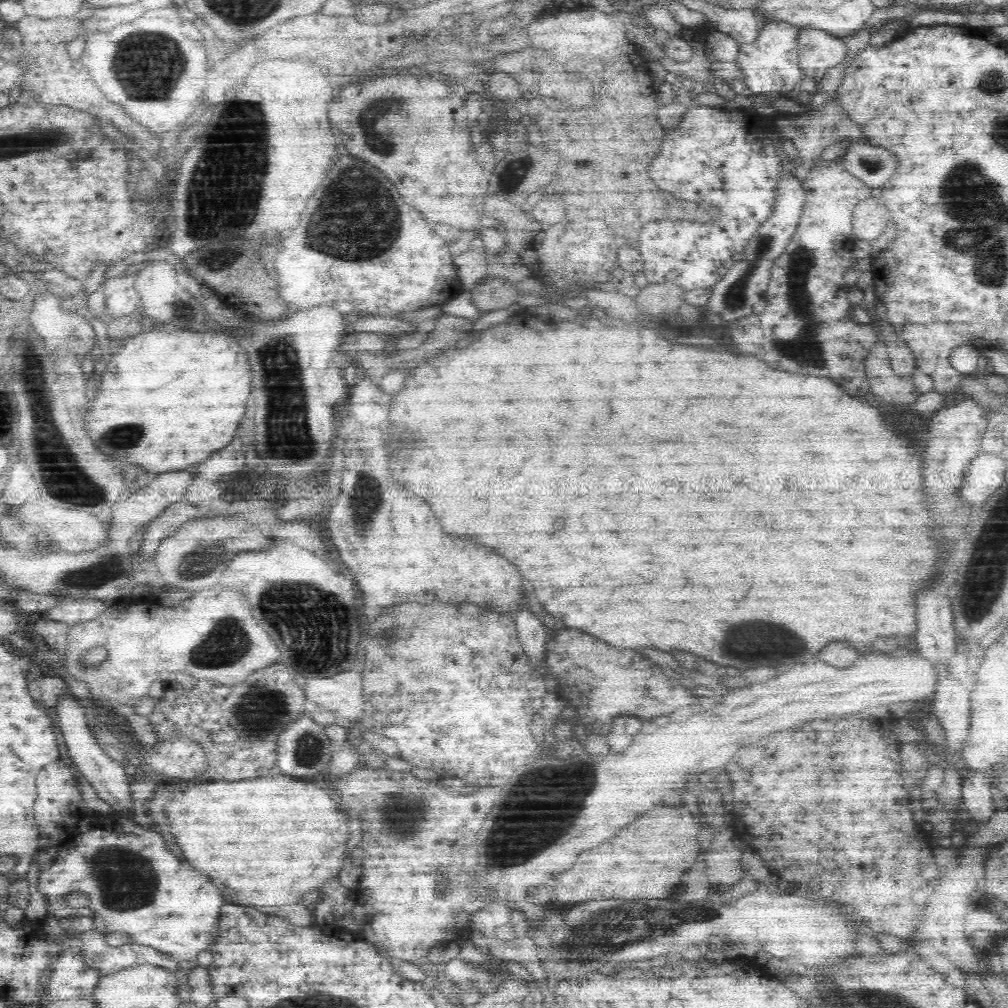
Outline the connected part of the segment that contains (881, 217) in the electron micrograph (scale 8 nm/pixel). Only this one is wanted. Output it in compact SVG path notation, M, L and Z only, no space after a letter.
M870 198L865 200L866 202L856 204L856 208L852 212L852 230L854 230L856 238L874 240L886 228L888 210L884 208L884 204L878 204L876 200L870 200Z

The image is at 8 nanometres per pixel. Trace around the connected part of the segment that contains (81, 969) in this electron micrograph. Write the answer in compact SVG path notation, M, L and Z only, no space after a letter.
M70 952L55 964L47 997L58 1001L90 999L99 977L98 973L92 972L84 961L76 959L76 955Z

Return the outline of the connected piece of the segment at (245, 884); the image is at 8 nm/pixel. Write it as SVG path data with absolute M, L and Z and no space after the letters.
M268 776L268 778L250 778L245 780L195 780L194 782L184 782L182 790L172 792L170 802L164 804L164 814L170 818L170 832L178 844L178 848L184 852L184 858L190 862L190 867L196 872L208 876L212 884L220 890L224 900L232 900L236 904L248 904L248 906L280 906L280 904L292 904L300 900L308 890L316 888L318 884L326 882L328 878L336 876L340 870L342 862L342 852L344 852L344 842L348 838L348 828L342 812L334 806L334 802L328 798L324 790L320 790L316 784L306 784L302 780L294 780L290 776Z

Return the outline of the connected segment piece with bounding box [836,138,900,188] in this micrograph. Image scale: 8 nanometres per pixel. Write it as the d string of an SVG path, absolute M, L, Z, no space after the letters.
M866 138L852 142L844 158L839 160L842 162L836 163L840 163L852 176L860 178L870 188L884 186L884 182L892 178L900 164L898 156L882 146L872 146Z

